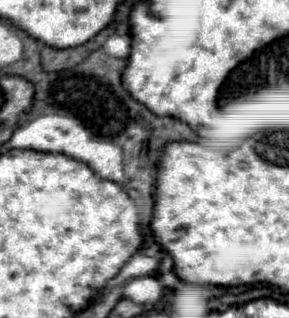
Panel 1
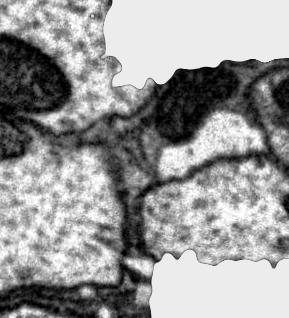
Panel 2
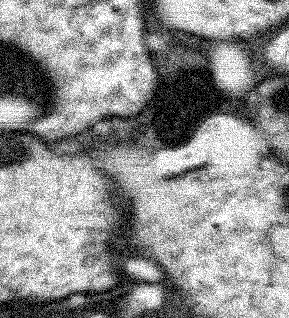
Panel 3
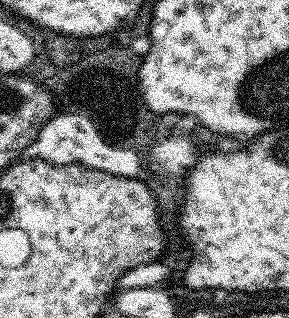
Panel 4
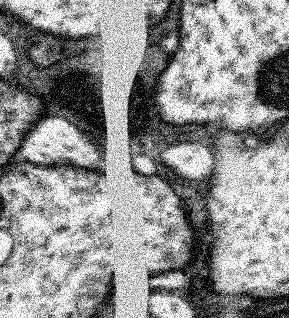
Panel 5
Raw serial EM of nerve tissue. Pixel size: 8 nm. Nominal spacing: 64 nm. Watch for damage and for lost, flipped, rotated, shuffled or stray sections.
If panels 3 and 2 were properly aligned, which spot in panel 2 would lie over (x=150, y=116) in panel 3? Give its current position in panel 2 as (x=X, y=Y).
(x=149, y=113)

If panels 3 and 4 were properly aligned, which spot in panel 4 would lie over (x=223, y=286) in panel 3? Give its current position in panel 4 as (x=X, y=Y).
(x=66, y=293)

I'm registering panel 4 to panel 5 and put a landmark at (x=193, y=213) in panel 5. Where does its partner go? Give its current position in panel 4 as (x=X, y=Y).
(x=174, y=215)

